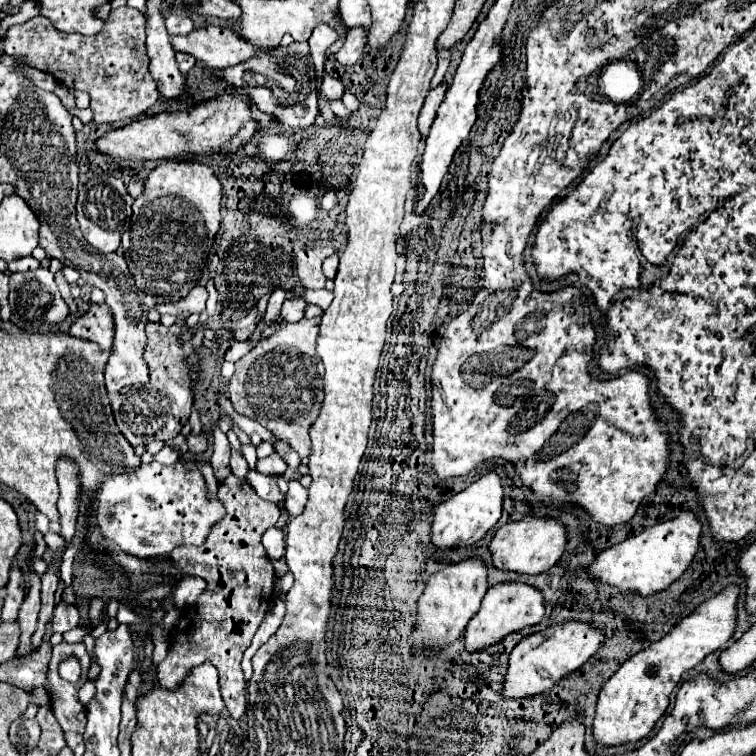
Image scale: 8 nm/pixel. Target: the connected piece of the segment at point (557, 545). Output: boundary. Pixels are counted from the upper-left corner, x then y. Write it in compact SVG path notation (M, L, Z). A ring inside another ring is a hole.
M526 517L516 523L502 525L494 533L488 549L492 553L492 565L496 569L526 573L526 575L540 575L540 573L546 573L562 557L562 553L566 549L566 529L558 521Z

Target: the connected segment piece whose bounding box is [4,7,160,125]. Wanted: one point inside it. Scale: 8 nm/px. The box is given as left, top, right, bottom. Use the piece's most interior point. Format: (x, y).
(112, 66)

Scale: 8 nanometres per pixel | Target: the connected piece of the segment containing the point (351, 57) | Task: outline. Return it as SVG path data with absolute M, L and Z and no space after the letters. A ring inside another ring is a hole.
M352 29L352 31L348 31L346 43L344 43L344 47L334 55L334 59L336 59L340 65L354 65L354 63L362 57L364 45L366 45L366 41L364 41L364 31Z

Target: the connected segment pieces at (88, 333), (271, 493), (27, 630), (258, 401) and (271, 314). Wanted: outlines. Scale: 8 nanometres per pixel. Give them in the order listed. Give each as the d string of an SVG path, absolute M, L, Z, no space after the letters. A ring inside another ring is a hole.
M90 303L90 309L72 323L68 335L94 341L102 349L110 349L114 341L114 319L110 307L106 303Z
M250 469L248 475L246 475L246 481L254 487L254 491L260 497L264 497L264 499L268 499L268 501L272 501L276 505L282 505L284 503L284 493L278 489L276 481L270 475L260 475L258 471Z
M30 571L28 577L30 577L32 587L18 613L20 645L16 649L16 657L26 657L32 653L32 635L36 631L36 621L38 621L38 613L40 613L40 577L34 571Z
M321 316L286 323L282 331L264 339L248 355L236 361L236 373L228 383L228 397L234 411L258 421L278 439L288 441L302 459L308 457L308 427L316 419L324 395L324 367L314 351L320 324Z
M275 289L268 300L264 320L274 322L280 319L280 311L285 300L286 292L283 289Z

